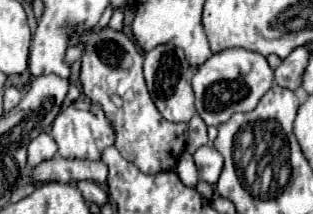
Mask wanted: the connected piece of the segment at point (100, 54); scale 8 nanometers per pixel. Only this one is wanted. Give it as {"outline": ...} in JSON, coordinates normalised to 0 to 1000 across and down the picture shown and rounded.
{"outline":[[[329,131],[323,150],[265,150],[233,168],[227,206],[265,187],[272,243],[259,262],[259,393],[265,430],[310,486],[367,607],[367,692],[463,813],[540,804],[559,785],[565,738],[591,710],[597,579],[534,570],[489,486],[457,374],[457,252],[393,150]]]}

